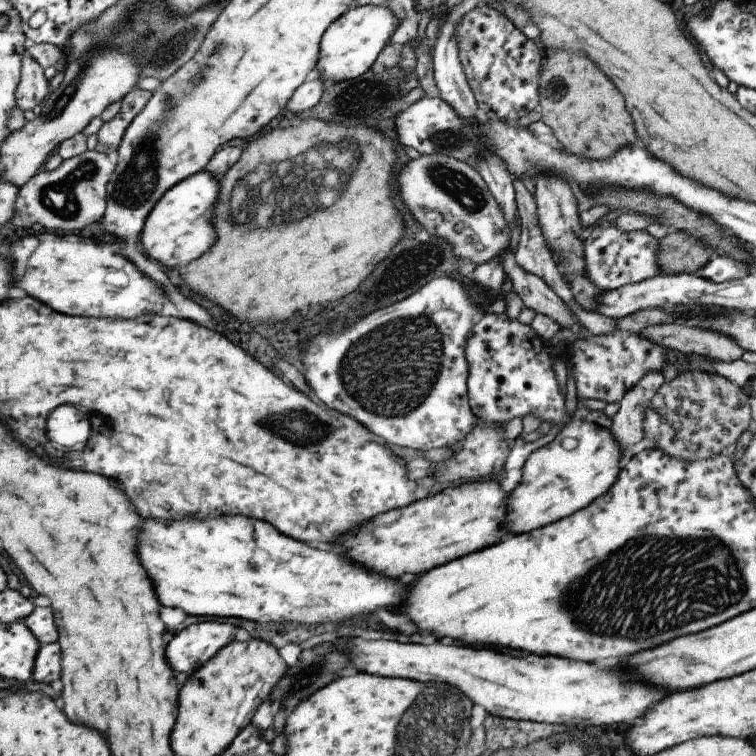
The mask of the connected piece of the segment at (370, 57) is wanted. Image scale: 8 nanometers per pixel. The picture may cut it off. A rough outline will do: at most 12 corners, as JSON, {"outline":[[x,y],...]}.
{"outline":[[354,6],[325,30],[316,68],[324,84],[370,70],[400,16]]}

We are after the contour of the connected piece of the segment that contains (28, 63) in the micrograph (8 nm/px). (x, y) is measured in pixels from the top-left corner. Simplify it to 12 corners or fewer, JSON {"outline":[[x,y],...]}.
{"outline":[[25,54],[17,107],[37,110],[49,92],[44,69]]}

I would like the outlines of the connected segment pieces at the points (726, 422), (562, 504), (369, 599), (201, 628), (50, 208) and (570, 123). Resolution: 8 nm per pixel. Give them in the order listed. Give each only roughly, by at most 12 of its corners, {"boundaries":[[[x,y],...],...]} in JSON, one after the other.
{"boundaries":[[[680,373],[650,401],[655,448],[712,458],[749,435],[736,383]],[[578,404],[529,454],[508,533],[586,508],[624,461],[612,418]],[[242,518],[143,520],[164,606],[320,624],[404,586]],[[216,620],[170,640],[166,659],[190,675],[232,641]],[[88,150],[18,189],[18,229],[76,232],[105,215],[113,156]],[[545,51],[541,121],[568,154],[636,142],[622,94],[584,54]]]}

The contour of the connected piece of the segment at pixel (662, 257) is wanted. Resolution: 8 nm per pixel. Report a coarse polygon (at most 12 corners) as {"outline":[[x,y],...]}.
{"outline":[[682,231],[657,246],[661,273],[695,273],[714,251]]}

